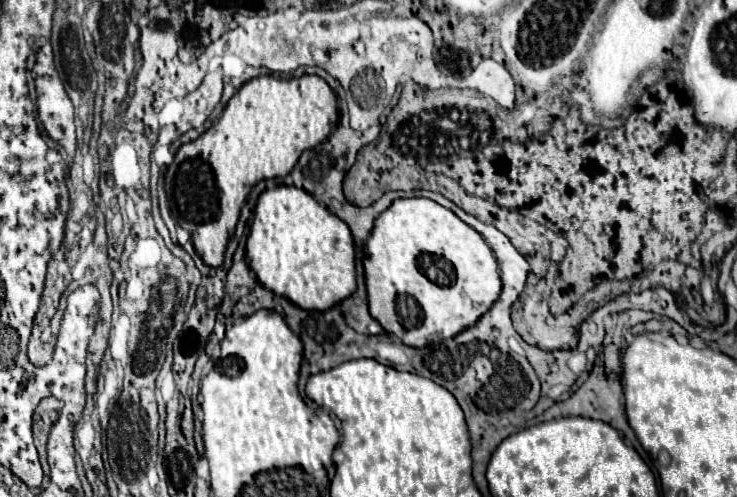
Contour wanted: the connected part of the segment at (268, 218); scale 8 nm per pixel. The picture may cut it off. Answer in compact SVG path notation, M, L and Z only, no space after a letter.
M277 186L259 196L245 252L257 280L303 310L329 310L357 288L355 248L347 224L295 186Z

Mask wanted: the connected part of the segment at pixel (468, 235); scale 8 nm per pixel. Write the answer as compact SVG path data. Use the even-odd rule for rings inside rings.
M399 198L375 218L365 246L363 268L371 316L385 332L395 334L403 344L413 348L457 336L461 330L475 324L501 292L497 258L483 236L459 220L451 210L429 198Z

